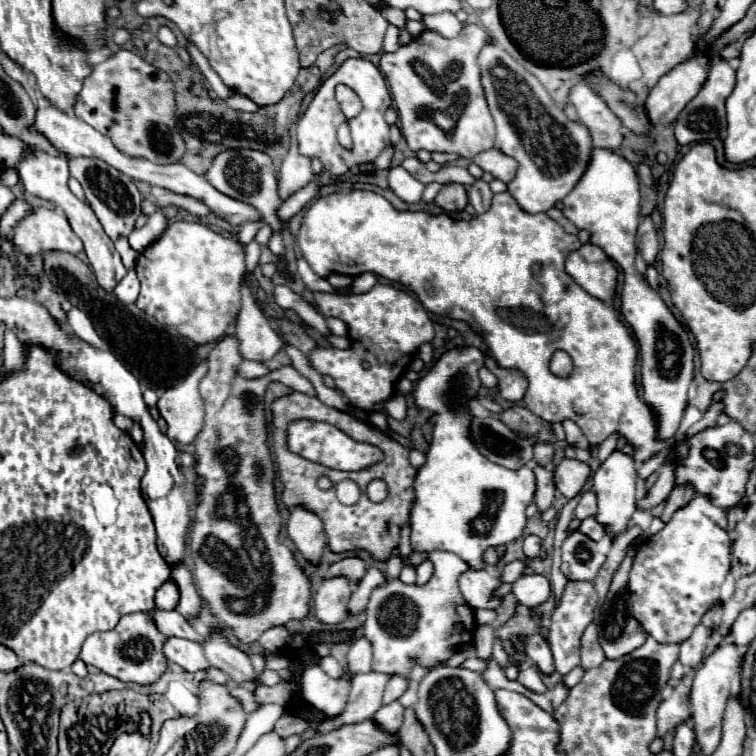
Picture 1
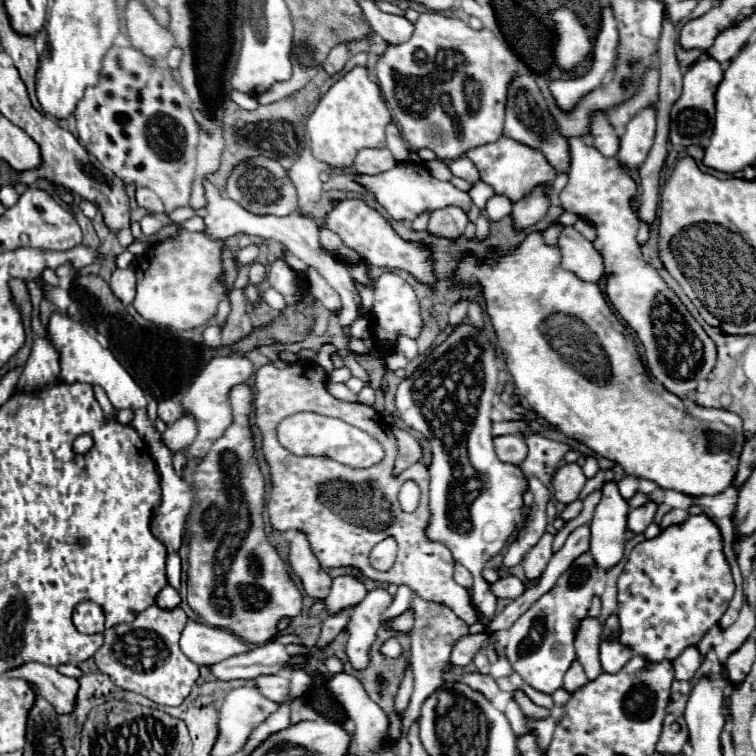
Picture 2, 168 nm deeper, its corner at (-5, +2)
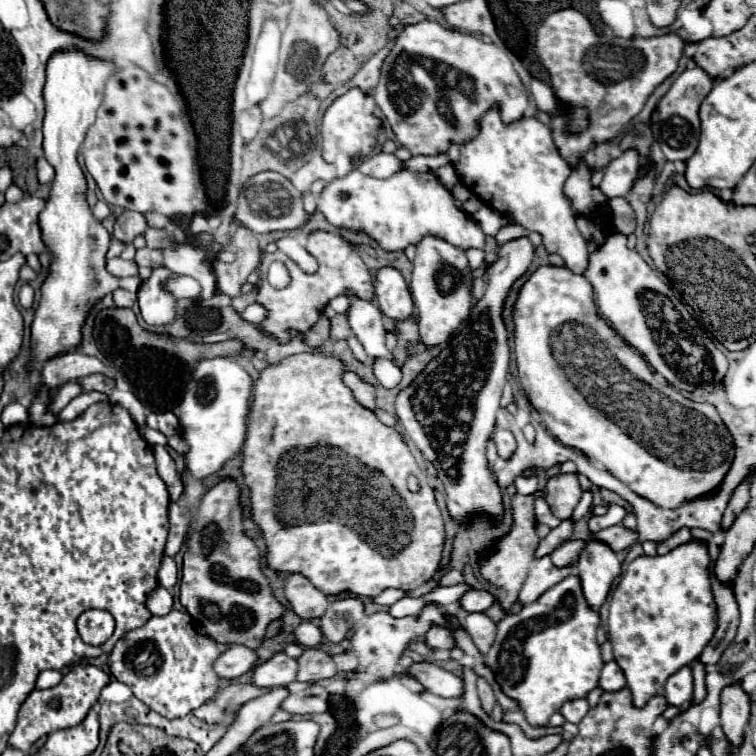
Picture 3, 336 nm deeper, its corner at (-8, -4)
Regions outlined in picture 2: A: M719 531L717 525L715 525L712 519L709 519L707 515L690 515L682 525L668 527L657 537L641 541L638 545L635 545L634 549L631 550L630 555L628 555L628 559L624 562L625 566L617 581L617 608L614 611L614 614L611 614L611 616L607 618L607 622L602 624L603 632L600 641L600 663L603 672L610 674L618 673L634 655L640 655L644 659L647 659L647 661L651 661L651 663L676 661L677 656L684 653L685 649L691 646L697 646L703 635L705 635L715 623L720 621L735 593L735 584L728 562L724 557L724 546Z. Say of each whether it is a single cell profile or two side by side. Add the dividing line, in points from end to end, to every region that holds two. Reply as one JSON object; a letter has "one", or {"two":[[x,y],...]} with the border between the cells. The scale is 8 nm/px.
{"A":{"two":[[615,613],[619,628],[618,640],[634,654]]}}

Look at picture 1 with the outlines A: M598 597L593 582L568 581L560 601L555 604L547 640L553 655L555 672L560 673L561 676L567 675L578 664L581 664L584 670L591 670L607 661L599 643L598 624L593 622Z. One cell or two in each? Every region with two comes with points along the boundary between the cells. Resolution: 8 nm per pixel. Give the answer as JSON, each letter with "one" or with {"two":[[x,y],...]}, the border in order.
{"A":{"two":[[592,622],[583,630],[580,636],[581,663]]}}

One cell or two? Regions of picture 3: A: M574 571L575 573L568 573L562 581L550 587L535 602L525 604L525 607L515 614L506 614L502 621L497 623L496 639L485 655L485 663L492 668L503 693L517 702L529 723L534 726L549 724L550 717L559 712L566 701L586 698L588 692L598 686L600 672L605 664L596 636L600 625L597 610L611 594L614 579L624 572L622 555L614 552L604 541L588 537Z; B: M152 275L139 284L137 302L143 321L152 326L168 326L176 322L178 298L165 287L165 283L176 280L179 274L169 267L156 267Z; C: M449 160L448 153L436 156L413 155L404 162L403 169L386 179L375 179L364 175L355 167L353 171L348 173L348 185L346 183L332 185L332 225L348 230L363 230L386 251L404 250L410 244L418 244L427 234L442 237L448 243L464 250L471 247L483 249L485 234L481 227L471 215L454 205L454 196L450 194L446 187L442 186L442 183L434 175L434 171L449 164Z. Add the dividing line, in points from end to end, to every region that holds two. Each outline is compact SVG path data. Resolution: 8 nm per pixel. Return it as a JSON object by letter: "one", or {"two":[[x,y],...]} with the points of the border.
{"A":{"two":[[575,572],[581,582],[583,596],[596,610]]},"B":"one","C":{"two":[[404,168],[420,172],[426,170],[433,172]]}}

